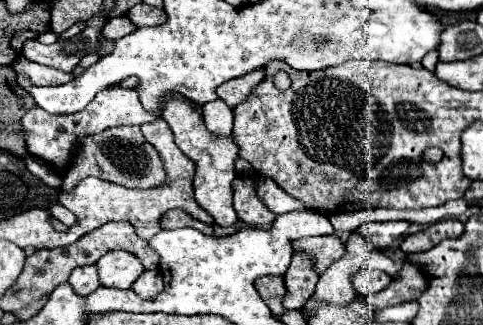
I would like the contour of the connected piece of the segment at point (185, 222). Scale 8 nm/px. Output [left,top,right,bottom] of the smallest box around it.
[159,211,213,235]

